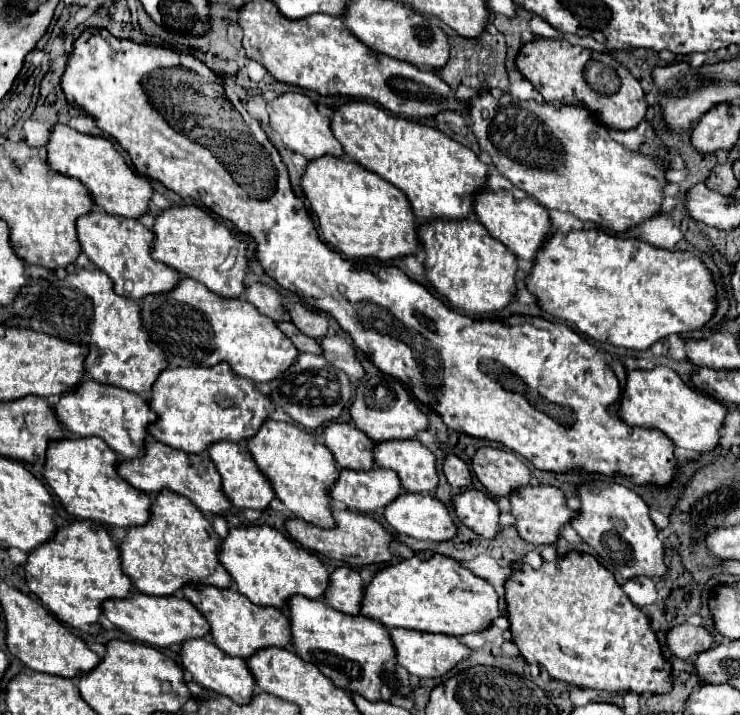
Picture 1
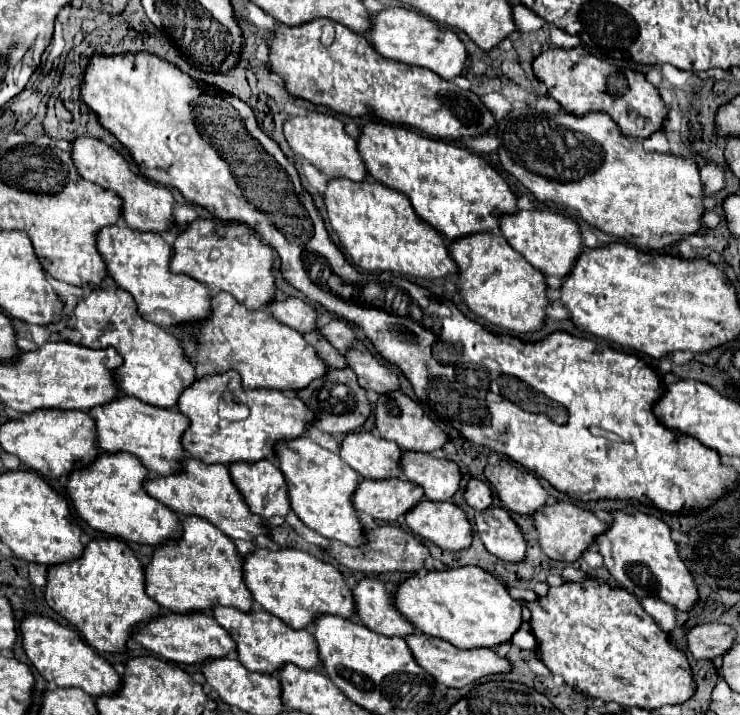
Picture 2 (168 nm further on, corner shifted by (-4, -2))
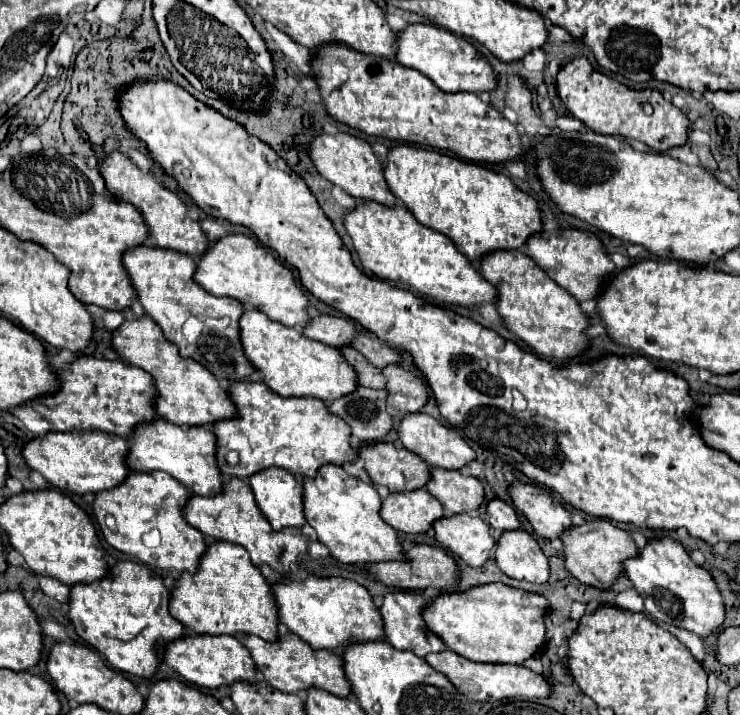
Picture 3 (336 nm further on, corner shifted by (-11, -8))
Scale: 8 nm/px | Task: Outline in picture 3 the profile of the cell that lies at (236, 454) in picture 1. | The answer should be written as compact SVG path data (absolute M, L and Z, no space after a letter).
M266 468L250 478L256 504L274 530L304 526L302 482L284 468Z

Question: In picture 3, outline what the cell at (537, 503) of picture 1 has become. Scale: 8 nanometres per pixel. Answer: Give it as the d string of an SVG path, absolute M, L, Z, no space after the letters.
M604 518L586 520L580 526L570 526L568 532L564 532L564 536L560 534L560 540L564 544L564 568L582 584L596 588L610 588L614 578L622 574L620 562L638 554L638 548L628 536L628 532Z

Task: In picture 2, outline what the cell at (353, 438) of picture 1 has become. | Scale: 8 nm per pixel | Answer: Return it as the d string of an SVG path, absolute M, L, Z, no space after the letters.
M351 432L341 442L341 452L345 464L349 464L357 474L367 480L385 480L391 476L401 476L399 460L403 450L373 434L373 432Z

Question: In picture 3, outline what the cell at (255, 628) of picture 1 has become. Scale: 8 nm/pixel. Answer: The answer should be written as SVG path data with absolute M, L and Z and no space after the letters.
M290 632L278 634L278 640L274 640L274 642L266 642L258 636L246 634L246 636L242 636L242 644L250 650L250 654L256 662L256 668L264 674L264 680L280 692L294 694L298 690L306 690L310 686L316 686L316 688L328 690L336 696L348 696L350 694L350 684L344 676L342 660L336 652L314 650L300 636L290 634Z

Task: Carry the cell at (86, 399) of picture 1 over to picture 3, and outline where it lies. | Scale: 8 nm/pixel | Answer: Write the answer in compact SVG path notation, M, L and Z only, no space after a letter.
M154 416L154 422L140 422L128 436L128 466L140 472L162 470L186 486L188 492L198 496L218 494L222 488L222 474L218 470L214 452L214 432L210 426L176 426L166 422L160 416Z

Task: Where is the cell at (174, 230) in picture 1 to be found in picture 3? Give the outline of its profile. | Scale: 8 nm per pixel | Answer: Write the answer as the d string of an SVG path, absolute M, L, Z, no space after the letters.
M228 234L212 242L196 262L194 280L210 294L236 298L246 308L256 308L284 326L304 326L304 322L310 320L306 314L308 300L296 286L292 270L250 236Z

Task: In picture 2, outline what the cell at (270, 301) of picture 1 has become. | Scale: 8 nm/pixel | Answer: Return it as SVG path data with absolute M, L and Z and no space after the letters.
M289 298L285 302L275 300L273 304L269 304L267 310L271 312L273 318L277 318L279 322L287 324L289 328L293 328L301 334L317 330L319 314L315 312L315 308L311 304L307 304L301 298Z

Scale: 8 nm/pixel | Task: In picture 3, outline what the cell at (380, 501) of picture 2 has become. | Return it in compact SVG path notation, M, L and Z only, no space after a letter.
M420 488L412 492L390 494L382 502L380 516L394 530L416 534L430 530L432 522L444 516L444 508L426 488Z

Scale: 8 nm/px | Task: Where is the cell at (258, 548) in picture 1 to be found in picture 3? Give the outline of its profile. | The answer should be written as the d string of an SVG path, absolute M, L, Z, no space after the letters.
M314 574L300 582L292 578L282 578L280 582L272 584L272 594L278 606L280 622L286 624L292 634L298 634L316 650L342 650L348 642L352 644L384 638L382 618L372 602L372 596L364 586L360 586L354 580L342 576Z

